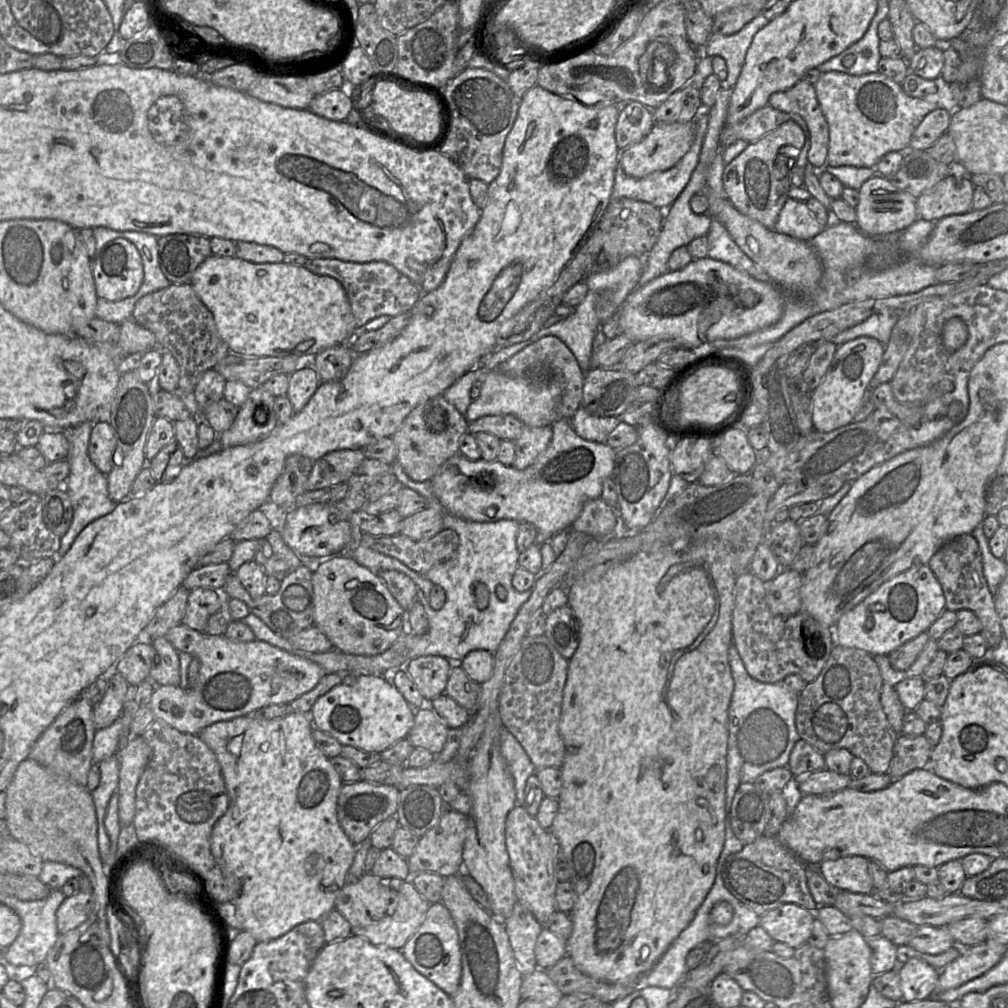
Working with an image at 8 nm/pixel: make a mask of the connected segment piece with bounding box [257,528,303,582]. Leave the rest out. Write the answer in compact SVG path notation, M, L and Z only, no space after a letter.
M273 528L266 537L271 547L266 545L263 550L261 547L257 564L262 567L266 576L273 576L281 582L303 562L299 555L286 545L278 529Z

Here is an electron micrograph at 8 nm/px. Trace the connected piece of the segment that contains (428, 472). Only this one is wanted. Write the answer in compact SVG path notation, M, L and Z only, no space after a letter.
M443 396L433 397L414 408L390 437L397 448L396 461L414 481L432 479L439 467L459 452L460 438L467 433L468 422Z

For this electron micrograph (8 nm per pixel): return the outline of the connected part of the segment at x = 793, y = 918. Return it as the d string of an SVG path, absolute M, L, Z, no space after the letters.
M785 903L760 917L759 925L774 942L784 943L794 949L809 939L814 913L795 903Z

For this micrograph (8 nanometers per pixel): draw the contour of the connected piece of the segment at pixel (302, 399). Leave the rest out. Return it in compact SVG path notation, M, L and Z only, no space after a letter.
M308 365L289 375L288 397L293 412L300 412L315 393L320 384L316 370Z

